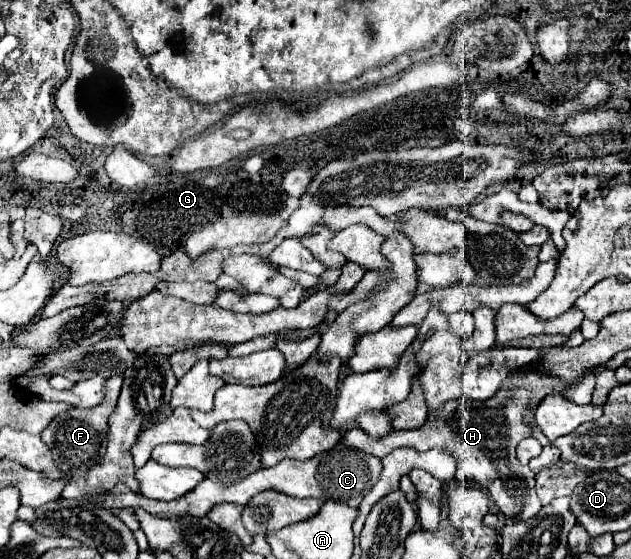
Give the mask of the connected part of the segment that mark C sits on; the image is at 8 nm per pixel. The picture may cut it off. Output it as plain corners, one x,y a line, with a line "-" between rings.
337,443
333,449
323,451
321,455
315,455
313,459
307,459
307,461
283,459
281,463
277,463
277,467
257,469
255,473
251,473
249,477
245,477
237,483
221,485
217,481
203,479
199,483
199,487
195,487
189,495
185,495
177,501
167,501
167,503
165,501
153,501
153,499
145,499
143,495
135,495
125,487
115,487
107,495
103,495
103,505
107,509
141,507
147,513
159,515
159,517
171,517
171,515
205,517
207,511
211,511
215,505
235,503
235,505
245,507
253,495
267,491
267,489
273,489
273,491
281,491
289,497
321,497
321,499
331,499
331,501
341,501
341,503
347,501
347,505
359,507
365,493
369,493
369,487
373,487
373,483
377,483
379,473
381,473
381,459
367,455
363,451
357,451
353,447
345,447
343,443

